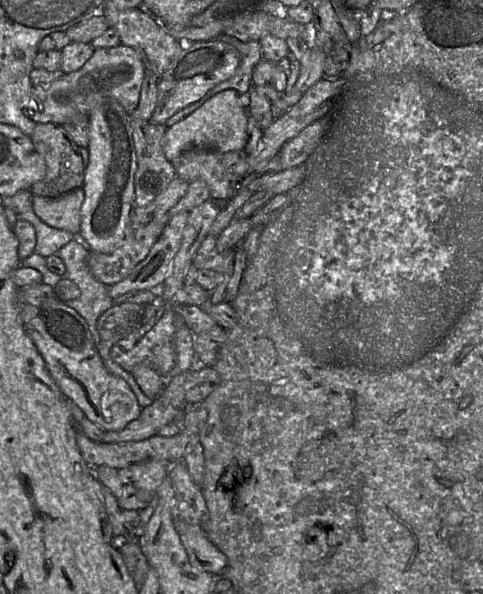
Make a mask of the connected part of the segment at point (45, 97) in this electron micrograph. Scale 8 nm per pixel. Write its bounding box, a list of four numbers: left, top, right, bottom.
[26,44,144,125]

